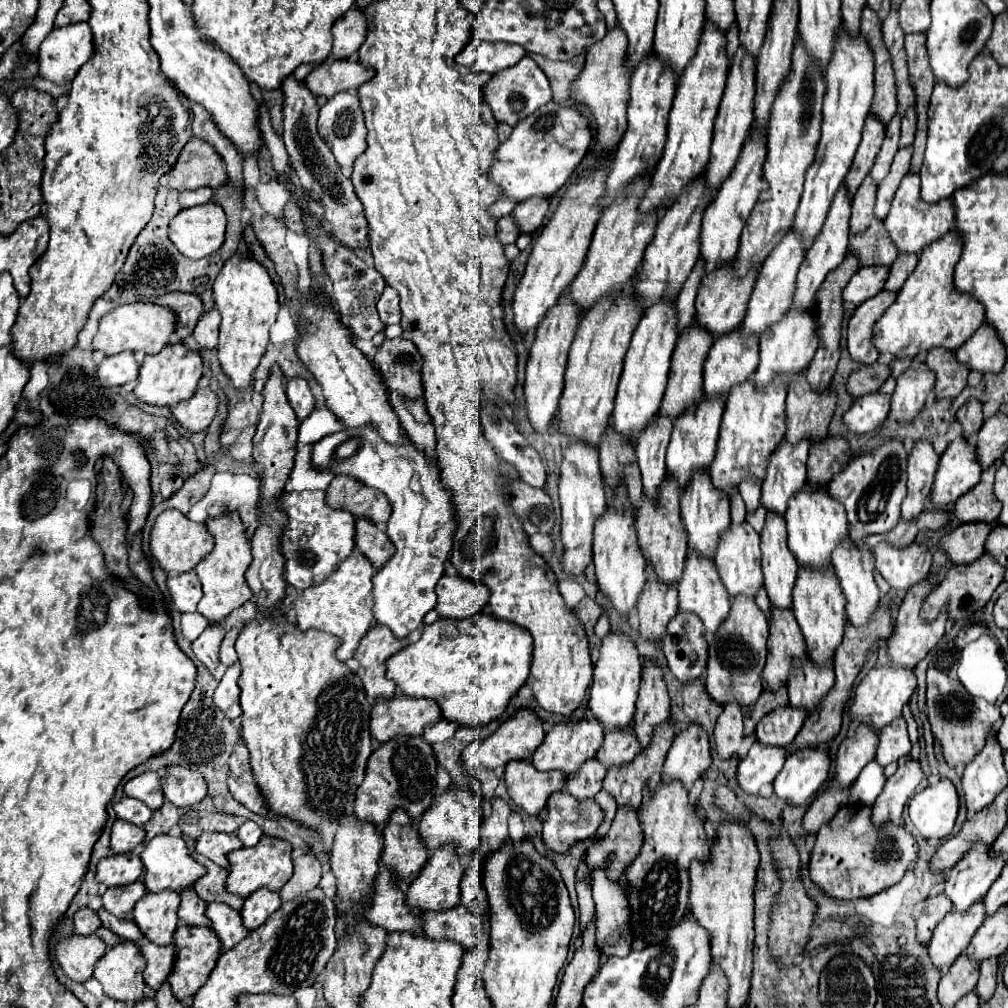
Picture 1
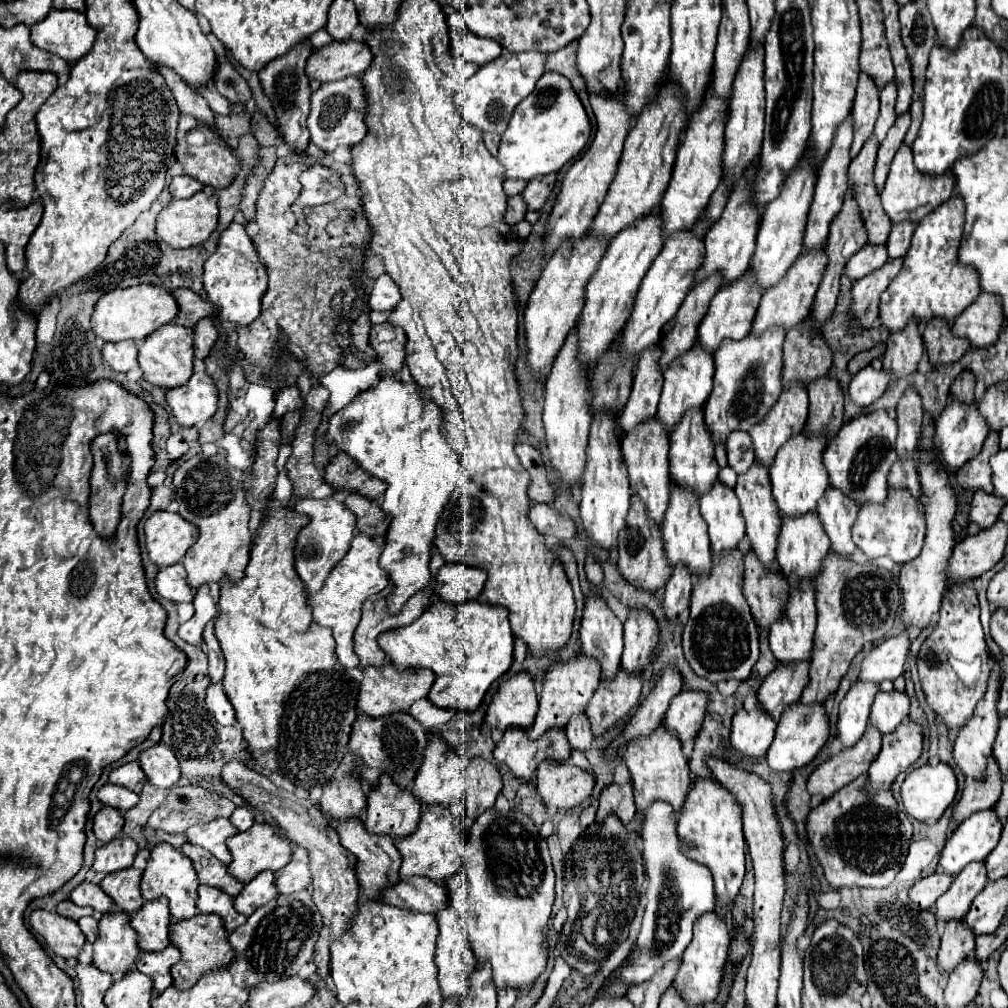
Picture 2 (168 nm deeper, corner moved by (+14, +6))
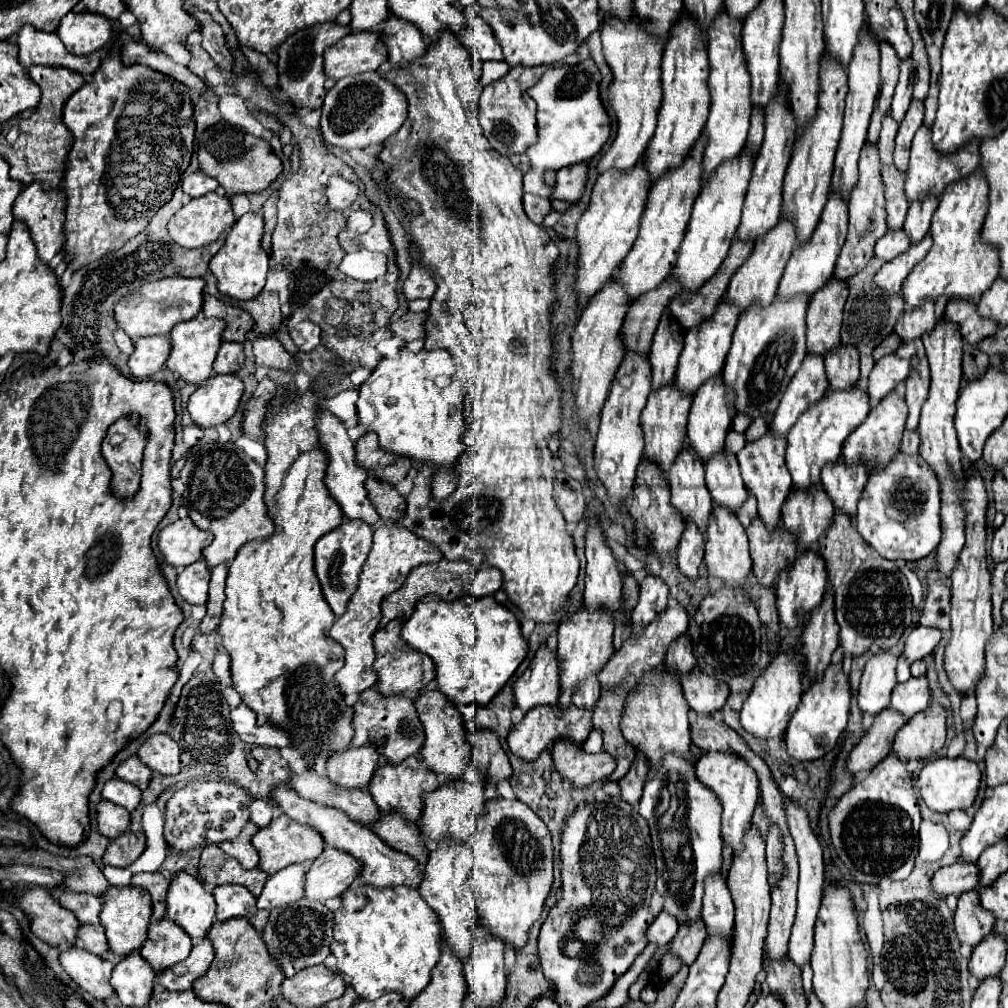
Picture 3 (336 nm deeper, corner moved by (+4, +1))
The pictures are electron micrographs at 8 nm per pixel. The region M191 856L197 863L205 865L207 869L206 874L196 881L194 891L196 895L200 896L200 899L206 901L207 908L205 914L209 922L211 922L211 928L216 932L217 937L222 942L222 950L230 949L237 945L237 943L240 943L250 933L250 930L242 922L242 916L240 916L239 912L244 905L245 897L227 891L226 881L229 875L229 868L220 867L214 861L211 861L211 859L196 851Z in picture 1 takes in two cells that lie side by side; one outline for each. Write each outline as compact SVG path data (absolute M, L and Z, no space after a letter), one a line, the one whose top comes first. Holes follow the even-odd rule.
M194 851L191 856L197 863L205 865L207 869L206 874L200 877L195 883L194 891L196 895L206 901L206 904L222 902L236 909L236 911L241 911L245 897L229 893L226 889L229 868L220 867L220 865L214 863L214 861L211 861L211 859L208 859L208 857L196 851Z
M222 902L207 903L205 914L222 942L222 950L234 947L250 933L242 922L240 912Z

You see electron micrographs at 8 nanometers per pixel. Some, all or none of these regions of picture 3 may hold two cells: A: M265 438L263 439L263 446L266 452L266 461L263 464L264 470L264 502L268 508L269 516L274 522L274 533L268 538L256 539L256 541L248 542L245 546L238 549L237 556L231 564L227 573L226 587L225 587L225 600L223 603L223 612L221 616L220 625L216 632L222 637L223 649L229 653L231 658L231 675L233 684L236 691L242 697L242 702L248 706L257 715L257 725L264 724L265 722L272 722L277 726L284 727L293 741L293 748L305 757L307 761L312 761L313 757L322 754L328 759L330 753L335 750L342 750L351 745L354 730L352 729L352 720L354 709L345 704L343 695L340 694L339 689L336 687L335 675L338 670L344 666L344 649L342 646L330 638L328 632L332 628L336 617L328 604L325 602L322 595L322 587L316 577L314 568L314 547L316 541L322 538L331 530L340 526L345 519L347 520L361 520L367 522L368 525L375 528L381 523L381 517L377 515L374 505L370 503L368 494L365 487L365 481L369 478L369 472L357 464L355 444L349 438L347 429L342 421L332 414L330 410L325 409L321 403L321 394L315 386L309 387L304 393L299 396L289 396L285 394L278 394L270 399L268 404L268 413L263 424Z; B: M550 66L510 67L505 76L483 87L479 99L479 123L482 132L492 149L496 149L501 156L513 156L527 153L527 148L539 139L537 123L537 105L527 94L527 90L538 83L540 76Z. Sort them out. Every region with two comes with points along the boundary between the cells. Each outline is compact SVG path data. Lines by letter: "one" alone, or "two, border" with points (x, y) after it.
A: two, border (323, 408), (316, 415), (315, 427), (328, 461), (324, 485), (345, 518)
B: one

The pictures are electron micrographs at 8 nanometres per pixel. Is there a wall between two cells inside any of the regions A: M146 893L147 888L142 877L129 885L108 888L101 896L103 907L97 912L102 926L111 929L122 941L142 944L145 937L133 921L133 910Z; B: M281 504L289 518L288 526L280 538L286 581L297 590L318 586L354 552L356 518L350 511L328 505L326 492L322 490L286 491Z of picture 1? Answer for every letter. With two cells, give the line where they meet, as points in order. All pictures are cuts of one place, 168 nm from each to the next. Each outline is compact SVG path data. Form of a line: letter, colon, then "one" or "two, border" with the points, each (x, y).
A: two, border (103, 908), (119, 918), (132, 920)
B: one

